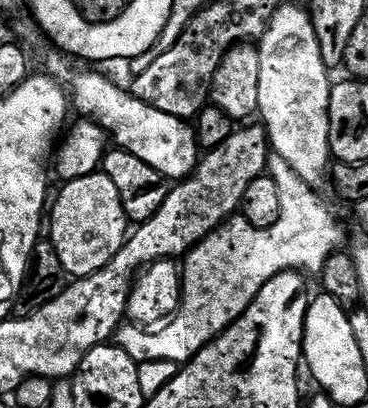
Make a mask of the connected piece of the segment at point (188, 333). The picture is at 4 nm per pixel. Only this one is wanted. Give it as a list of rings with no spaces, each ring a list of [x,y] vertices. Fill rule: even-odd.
[[[273,166],[270,171],[273,181],[280,184],[282,193],[282,213],[278,217],[278,225],[263,231],[250,225],[250,221],[246,221],[243,217],[233,217],[227,223],[221,223],[216,230],[183,256],[182,294],[180,308],[176,310],[175,316],[167,320],[159,329],[145,329],[128,321],[117,330],[114,336],[120,348],[128,351],[134,362],[142,364],[168,361],[179,365],[189,363],[207,343],[217,339],[251,305],[254,297],[258,297],[262,285],[266,285],[266,281],[270,281],[283,271],[299,269],[304,273],[309,273],[308,271],[319,273],[329,257],[345,246],[344,231],[340,228],[339,221],[332,216],[331,209],[316,196],[319,194],[309,183],[302,181],[302,177],[298,177],[298,173],[294,173],[292,167],[279,166]]]

